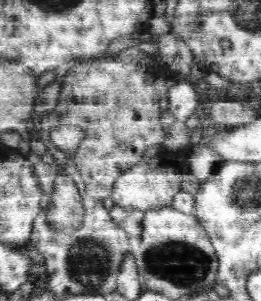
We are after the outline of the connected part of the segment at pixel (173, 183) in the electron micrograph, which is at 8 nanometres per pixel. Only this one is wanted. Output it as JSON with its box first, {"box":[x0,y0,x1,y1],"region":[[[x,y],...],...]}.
{"box":[112,135,196,212],"region":[[[191,135],[190,142],[180,151],[166,152],[166,160],[160,156],[149,159],[142,159],[138,164],[123,172],[116,180],[116,186],[112,191],[112,200],[114,204],[125,209],[138,209],[142,212],[151,208],[170,206],[172,198],[182,191],[182,173],[188,169],[188,154],[191,152],[196,137]]]}

